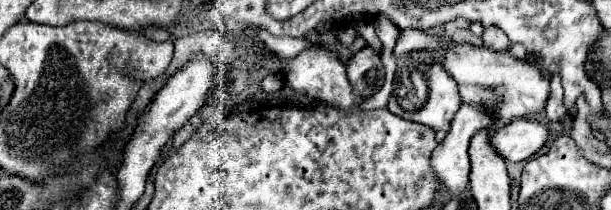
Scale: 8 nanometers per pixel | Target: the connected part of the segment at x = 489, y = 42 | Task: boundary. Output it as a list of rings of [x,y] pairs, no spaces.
[[[487,26],[485,32],[483,32],[483,36],[481,36],[481,40],[483,40],[483,44],[489,46],[491,50],[509,50],[509,46],[511,46],[507,34],[501,32],[501,30],[495,28],[495,26]]]

